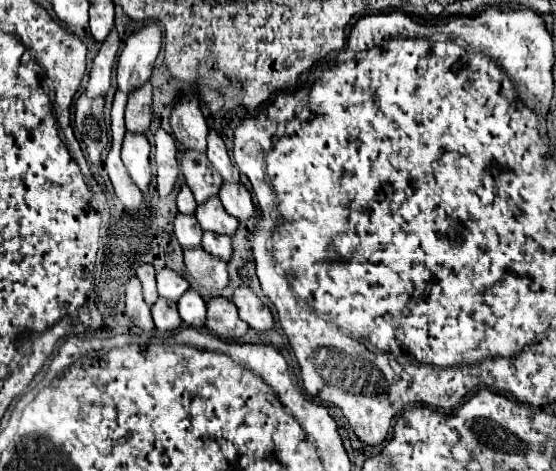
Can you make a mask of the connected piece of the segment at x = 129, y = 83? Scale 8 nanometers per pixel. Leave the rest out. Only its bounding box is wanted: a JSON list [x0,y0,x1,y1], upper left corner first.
[117,23,161,93]

